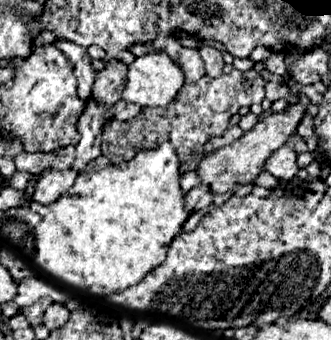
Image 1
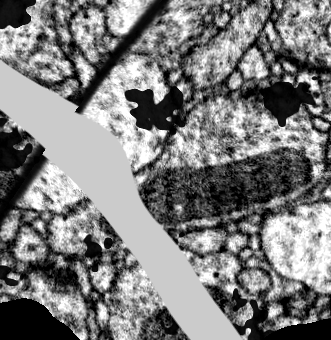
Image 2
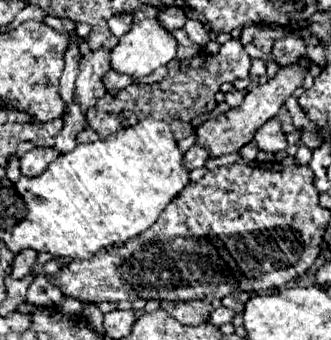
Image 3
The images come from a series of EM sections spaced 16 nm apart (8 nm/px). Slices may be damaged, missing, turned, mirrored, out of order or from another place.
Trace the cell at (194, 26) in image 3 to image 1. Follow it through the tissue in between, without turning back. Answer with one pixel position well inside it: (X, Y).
(214, 62)

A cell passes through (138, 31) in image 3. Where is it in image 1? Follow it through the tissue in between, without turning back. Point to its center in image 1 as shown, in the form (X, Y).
(154, 81)

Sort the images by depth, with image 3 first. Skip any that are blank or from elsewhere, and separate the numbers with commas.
3, 2, 1

